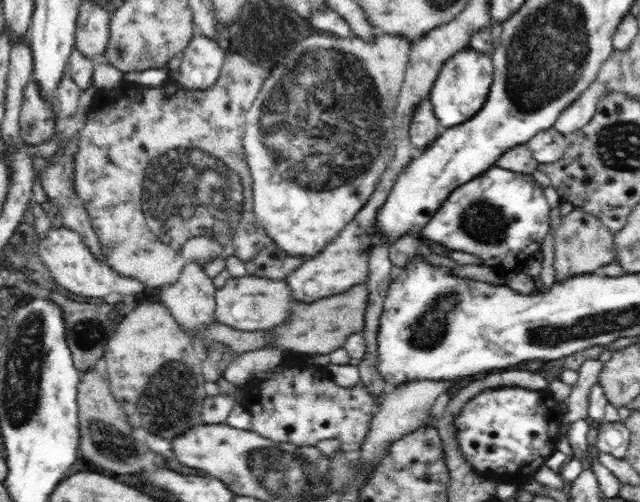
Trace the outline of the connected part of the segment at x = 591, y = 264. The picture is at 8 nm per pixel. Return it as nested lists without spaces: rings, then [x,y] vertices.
[[[579,208],[572,210],[562,217],[561,224],[554,233],[554,269],[556,280],[566,277],[580,276],[582,273],[595,273],[606,263],[616,260],[614,253],[614,236],[608,227],[596,216]]]

